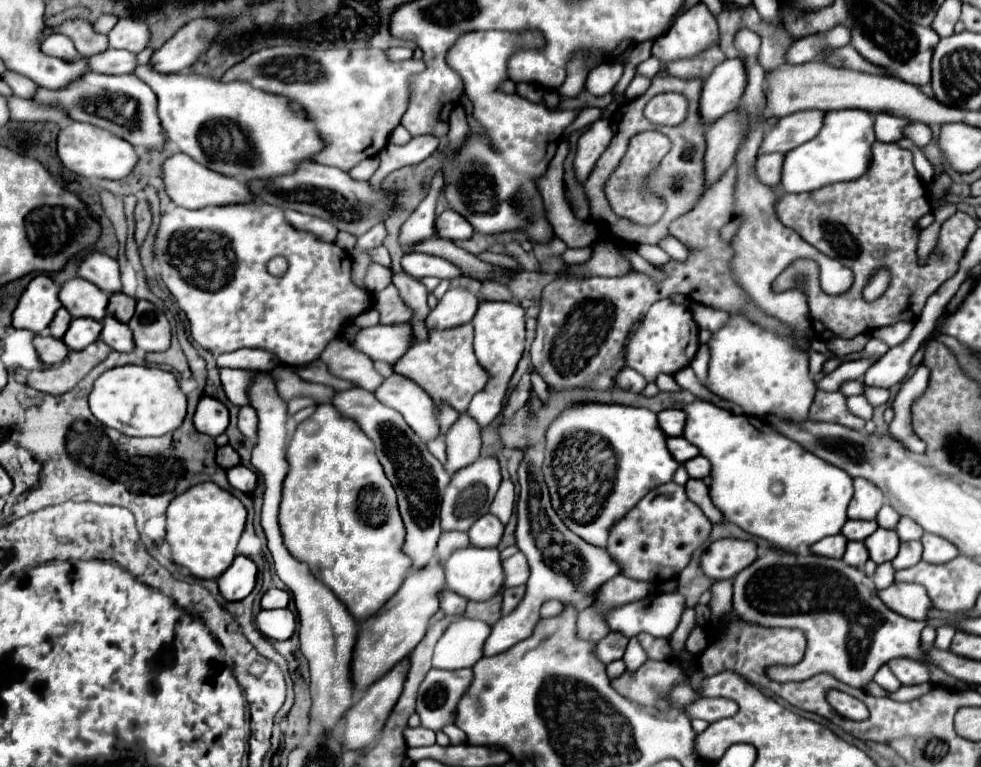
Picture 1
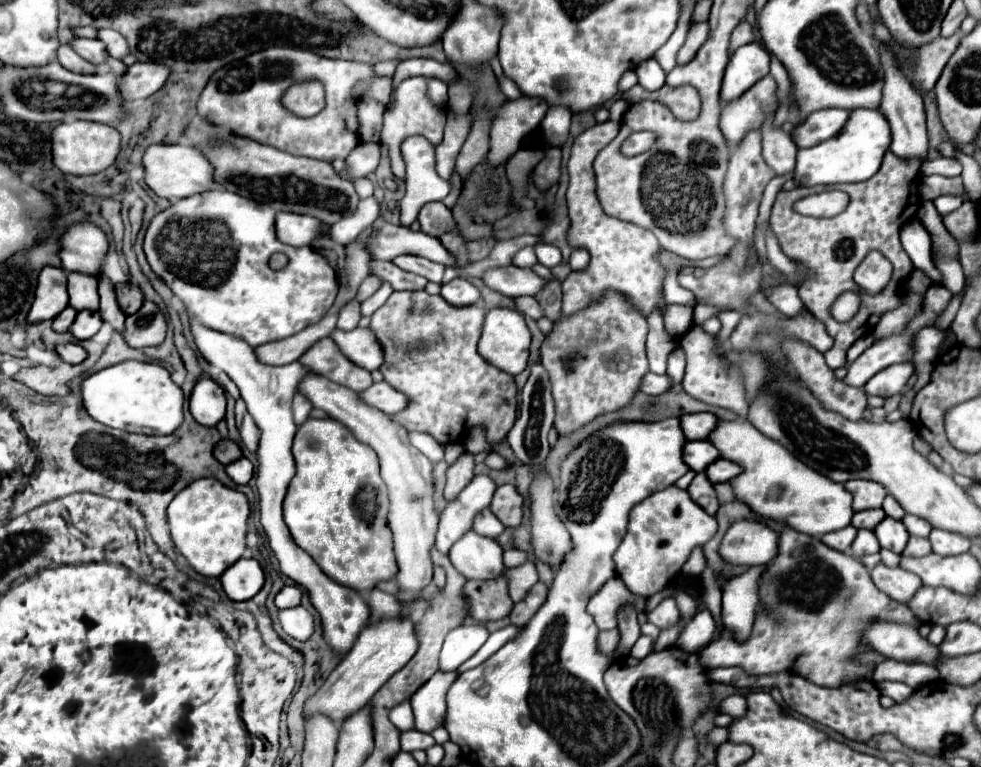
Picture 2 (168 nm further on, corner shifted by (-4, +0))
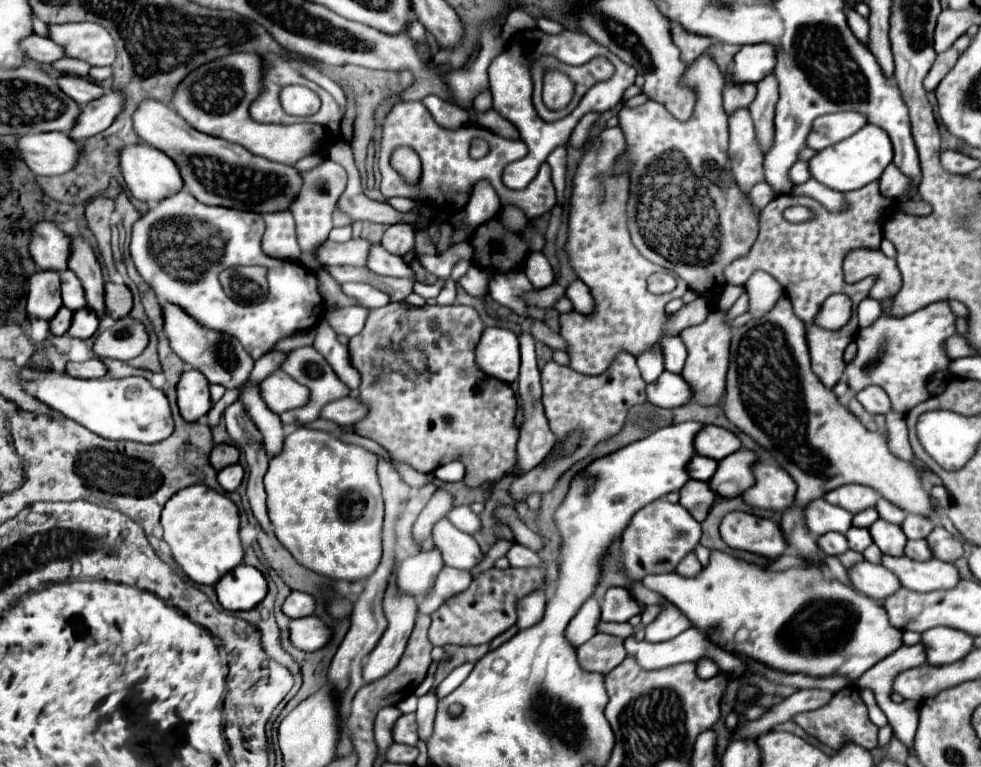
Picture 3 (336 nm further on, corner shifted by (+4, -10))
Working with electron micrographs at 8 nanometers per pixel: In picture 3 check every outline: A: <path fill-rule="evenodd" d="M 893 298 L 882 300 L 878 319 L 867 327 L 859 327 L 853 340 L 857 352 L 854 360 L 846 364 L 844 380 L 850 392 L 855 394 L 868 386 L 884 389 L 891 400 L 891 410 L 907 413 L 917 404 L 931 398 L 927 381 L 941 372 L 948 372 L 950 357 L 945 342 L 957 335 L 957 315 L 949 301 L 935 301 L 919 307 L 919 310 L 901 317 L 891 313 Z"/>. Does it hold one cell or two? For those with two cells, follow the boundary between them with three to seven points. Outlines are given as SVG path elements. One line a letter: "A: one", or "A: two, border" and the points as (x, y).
A: one

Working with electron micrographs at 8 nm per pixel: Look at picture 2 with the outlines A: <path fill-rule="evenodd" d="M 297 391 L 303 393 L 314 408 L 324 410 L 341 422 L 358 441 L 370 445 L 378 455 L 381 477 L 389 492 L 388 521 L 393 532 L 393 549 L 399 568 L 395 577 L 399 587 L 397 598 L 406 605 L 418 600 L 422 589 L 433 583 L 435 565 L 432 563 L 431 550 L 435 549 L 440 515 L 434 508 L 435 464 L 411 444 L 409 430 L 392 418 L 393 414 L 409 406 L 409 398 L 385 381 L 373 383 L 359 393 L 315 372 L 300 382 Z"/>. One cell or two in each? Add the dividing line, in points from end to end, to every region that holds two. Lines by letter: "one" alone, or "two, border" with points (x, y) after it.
A: two, border (359, 393), (359, 397), (366, 404), (391, 415)

